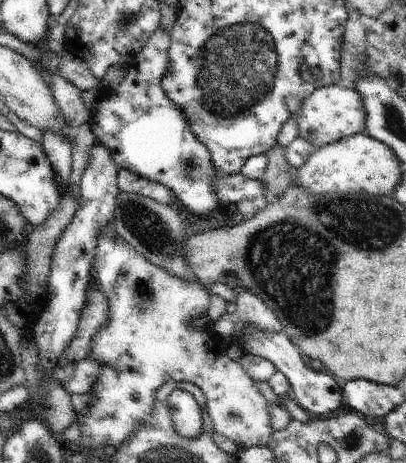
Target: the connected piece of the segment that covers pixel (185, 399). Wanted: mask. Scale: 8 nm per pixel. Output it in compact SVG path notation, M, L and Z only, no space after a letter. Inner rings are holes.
M184 390L169 395L169 414L172 427L183 438L197 438L202 433L202 408L194 396Z

